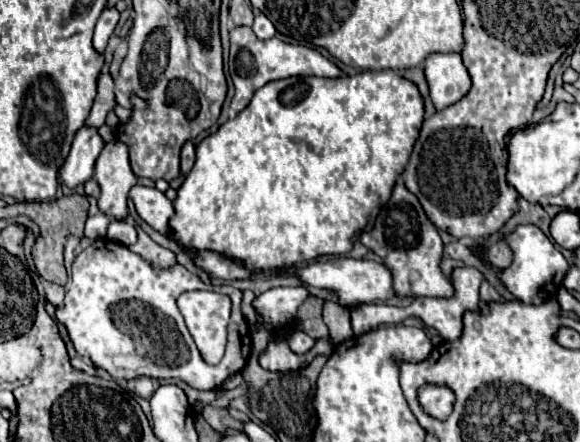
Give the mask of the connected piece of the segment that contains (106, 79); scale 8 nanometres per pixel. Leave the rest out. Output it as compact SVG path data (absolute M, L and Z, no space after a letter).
M101 73L99 83L97 83L97 97L93 103L93 109L87 117L87 125L91 127L101 127L105 123L105 117L109 111L115 107L115 95L113 95L113 77L111 73Z

